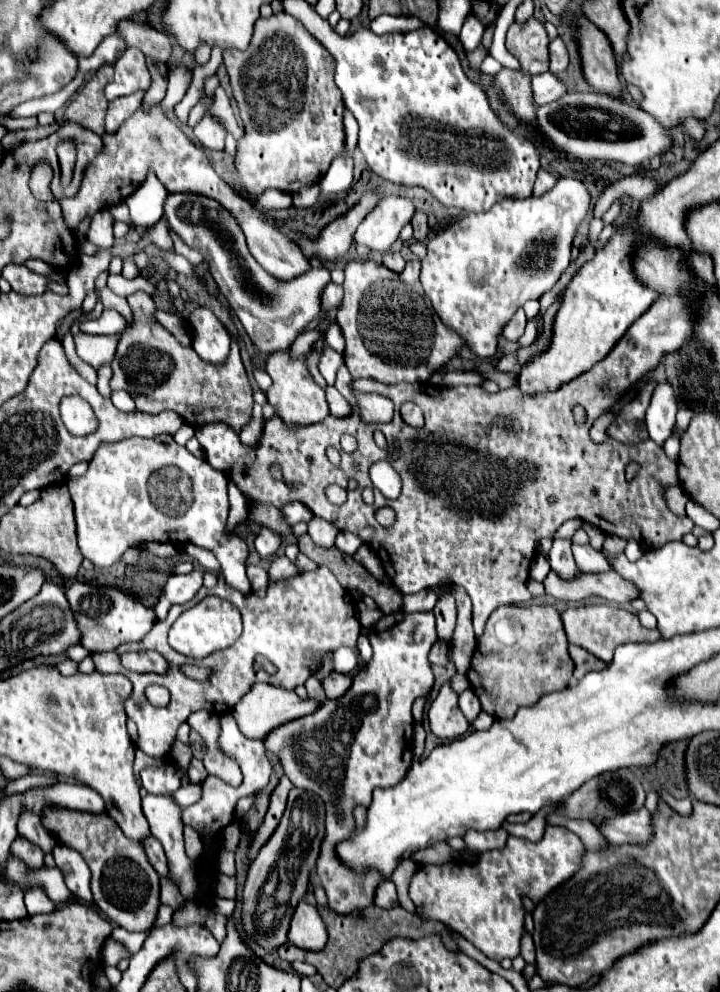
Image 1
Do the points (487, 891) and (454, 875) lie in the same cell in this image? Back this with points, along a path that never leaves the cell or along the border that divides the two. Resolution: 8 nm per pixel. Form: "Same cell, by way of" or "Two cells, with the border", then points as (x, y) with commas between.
Same cell, by way of (469, 885)

